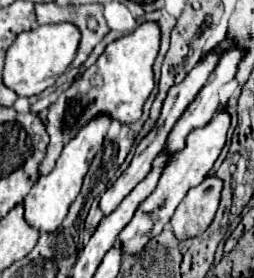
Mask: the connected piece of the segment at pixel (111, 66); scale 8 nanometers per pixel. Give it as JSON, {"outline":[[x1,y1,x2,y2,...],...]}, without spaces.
{"outline":[[154,22,140,24,132,34,114,40,106,46,104,54,80,76,74,84,48,108,46,130,50,134,50,146,46,158,40,164,40,174,50,174,62,148,96,116,106,114,120,124,132,124,142,116,142,106,148,100,154,80,152,64,160,46,160,30]]}

